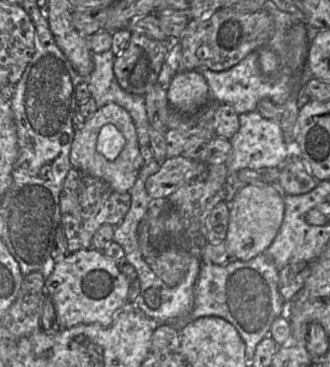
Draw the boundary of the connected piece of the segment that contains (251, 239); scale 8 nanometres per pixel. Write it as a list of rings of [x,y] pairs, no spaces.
[[[277,183],[246,184],[229,203],[229,222],[224,240],[228,252],[237,260],[248,261],[265,252],[276,237],[284,217],[283,193]]]

